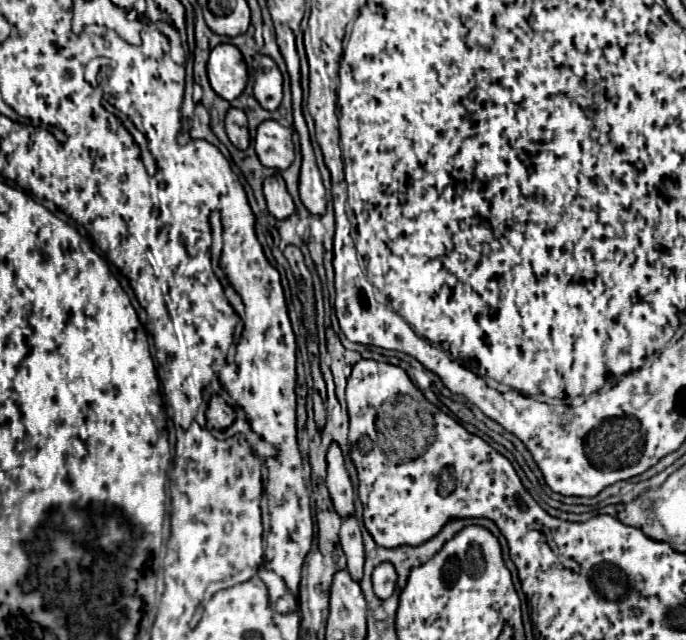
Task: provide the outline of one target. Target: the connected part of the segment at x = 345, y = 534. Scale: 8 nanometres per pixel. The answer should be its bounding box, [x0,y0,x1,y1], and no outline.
[340,517,364,581]

